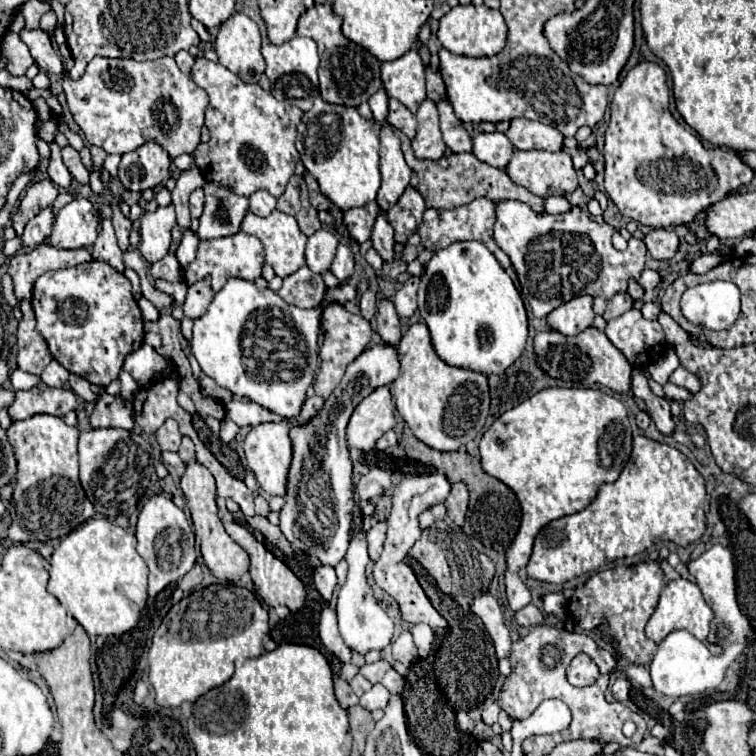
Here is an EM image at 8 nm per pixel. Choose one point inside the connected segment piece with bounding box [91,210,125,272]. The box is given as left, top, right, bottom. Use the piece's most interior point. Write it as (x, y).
(105, 248)

